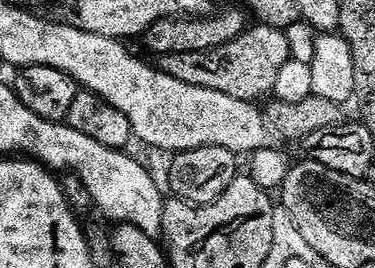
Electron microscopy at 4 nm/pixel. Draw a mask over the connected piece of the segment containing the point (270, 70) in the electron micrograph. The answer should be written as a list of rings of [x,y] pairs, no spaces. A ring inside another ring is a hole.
[[[255,24],[237,36],[237,40],[221,44],[221,48],[188,54],[164,54],[161,69],[177,80],[185,80],[201,88],[213,88],[213,92],[225,92],[225,96],[233,96],[233,100],[258,103],[259,98],[272,93],[277,74],[293,58],[287,36],[277,27]]]

